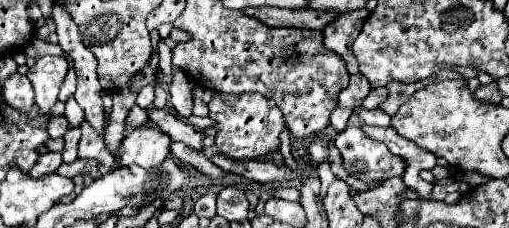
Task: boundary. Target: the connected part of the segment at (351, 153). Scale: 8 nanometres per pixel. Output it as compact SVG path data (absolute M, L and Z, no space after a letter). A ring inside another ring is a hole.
M347 127L335 139L335 145L343 157L343 167L351 175L359 175L363 183L383 183L391 177L401 177L405 163L399 155L393 155L385 143L365 137L359 127Z

